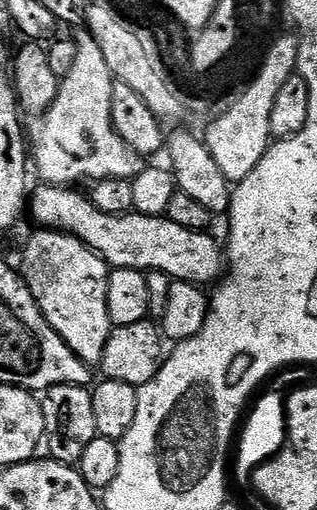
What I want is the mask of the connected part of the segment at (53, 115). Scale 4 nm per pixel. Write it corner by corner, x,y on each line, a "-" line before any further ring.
83,30
80,36
74,37
79,48
79,57
75,68
59,85
59,97
42,113
39,125
29,132
29,152
33,157
33,168
39,171
40,181
51,186
75,186
78,180
134,180
145,167
144,157
137,155
132,148
121,139
115,129
111,117
111,103
116,79
111,75
109,62
105,62
105,54
101,54
101,46
92,38
91,33

